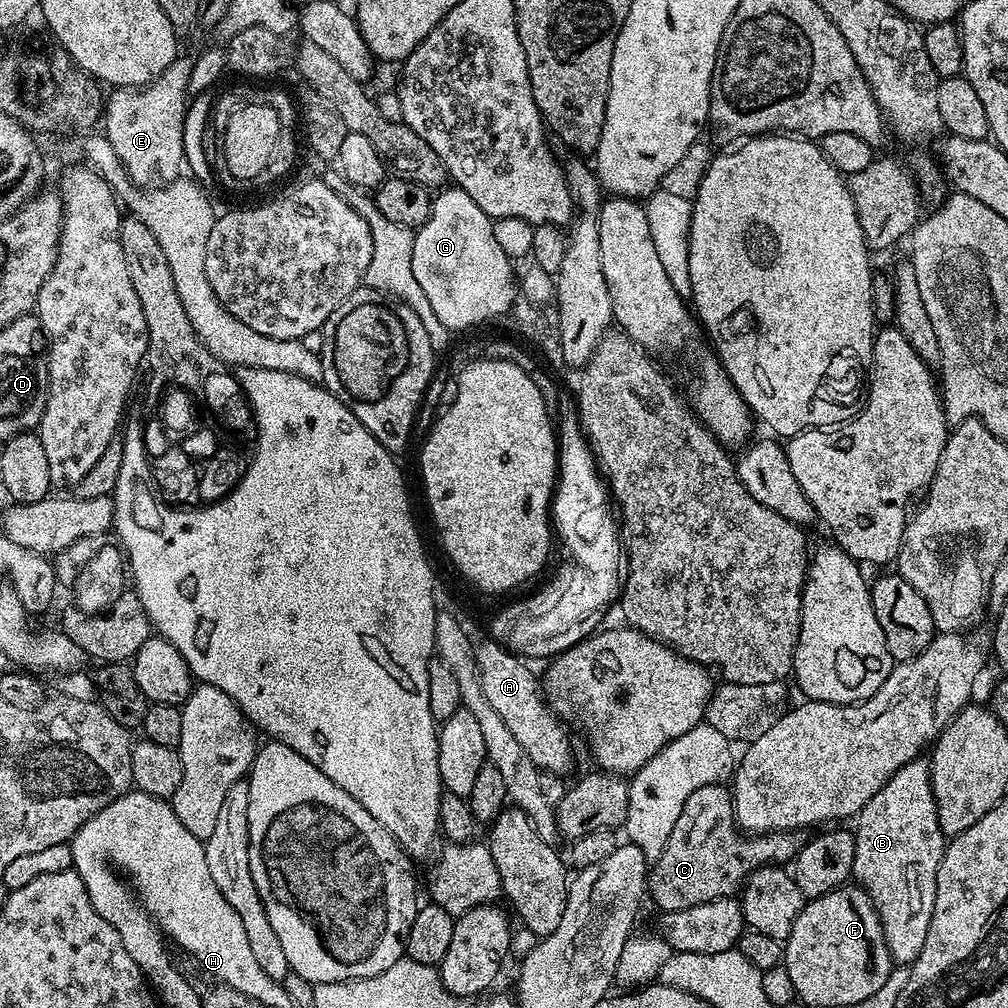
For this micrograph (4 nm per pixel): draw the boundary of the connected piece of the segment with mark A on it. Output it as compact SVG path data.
M485 639L485 644L477 643L476 673L480 675L482 694L486 694L486 702L494 706L498 718L506 722L510 734L522 745L522 750L530 754L530 762L540 769L541 773L567 777L572 768L572 744L564 733L565 725L552 711L543 691L541 681L527 668L520 656L495 642Z

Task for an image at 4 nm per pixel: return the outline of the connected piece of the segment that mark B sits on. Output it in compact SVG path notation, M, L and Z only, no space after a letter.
M917 758L902 766L862 806L855 817L854 870L855 883L867 892L880 915L886 946L893 961L910 966L926 946L926 930L934 914L934 894L938 866L944 857L946 837L940 829L929 761Z

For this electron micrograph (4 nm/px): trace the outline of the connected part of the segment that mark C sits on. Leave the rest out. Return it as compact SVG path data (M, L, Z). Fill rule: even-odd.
M723 783L702 786L691 794L682 807L682 814L670 833L669 841L661 856L651 865L648 874L647 895L652 896L661 913L681 912L690 906L702 906L702 902L717 900L723 896L732 896L741 891L749 872L765 866L784 866L795 860L798 847L797 833L766 832L763 834L745 834L738 830L736 811L732 805L732 793Z

